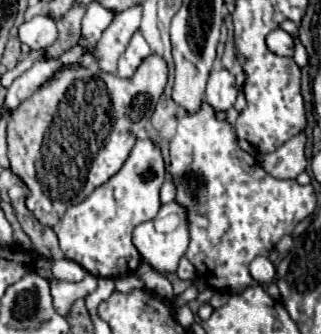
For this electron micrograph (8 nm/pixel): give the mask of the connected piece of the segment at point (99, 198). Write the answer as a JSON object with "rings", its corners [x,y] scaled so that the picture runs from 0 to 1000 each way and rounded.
{"rings":[[[464,413],[427,419],[383,503],[252,611],[221,617],[171,677],[196,766],[240,784],[302,832],[421,820],[439,790],[439,760],[414,737],[408,707],[439,665],[464,665],[489,647],[489,629],[502,623],[495,569],[514,533],[520,497],[502,443]]]}

